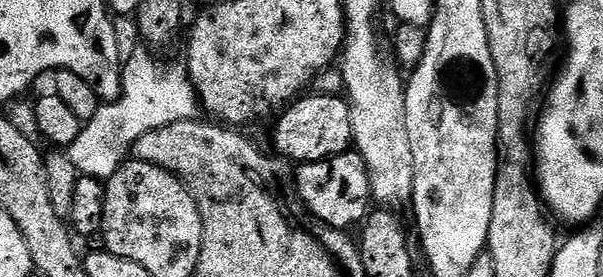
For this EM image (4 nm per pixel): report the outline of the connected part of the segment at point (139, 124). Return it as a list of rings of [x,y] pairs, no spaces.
[[[141,48],[122,66],[122,89],[114,102],[104,102],[94,120],[83,123],[78,140],[67,147],[66,153],[74,160],[81,175],[107,180],[123,166],[132,145],[154,128],[196,118],[198,99],[188,76],[187,65],[159,62],[151,49]]]

